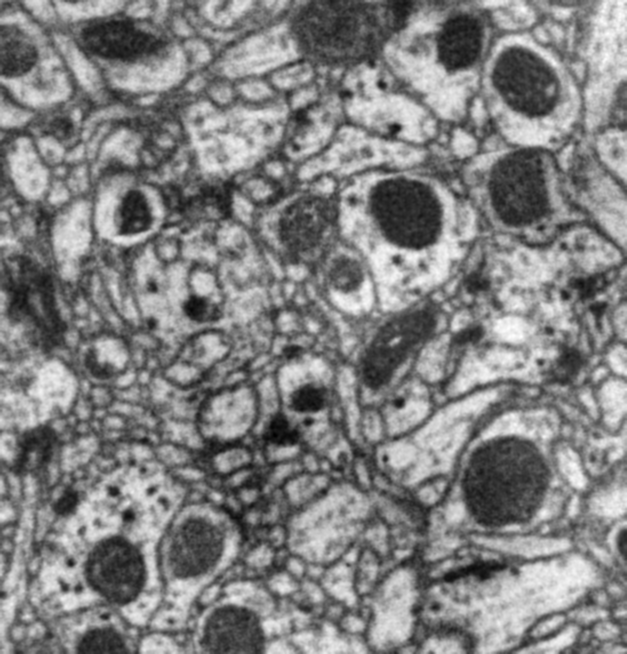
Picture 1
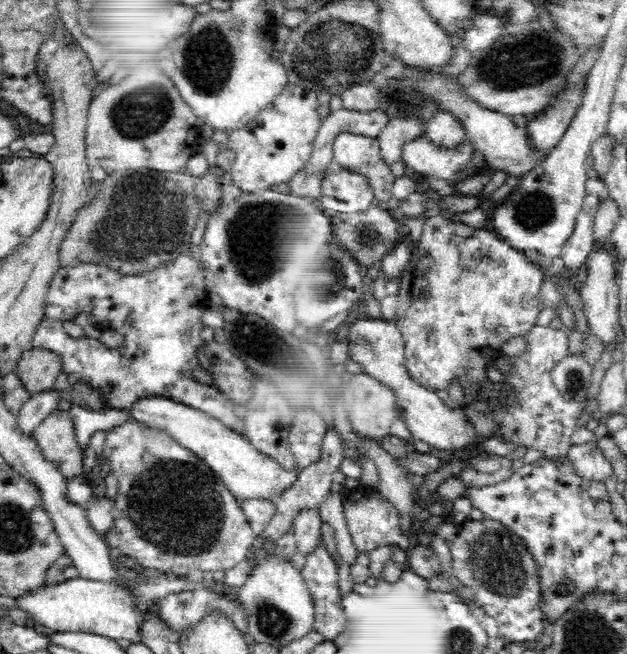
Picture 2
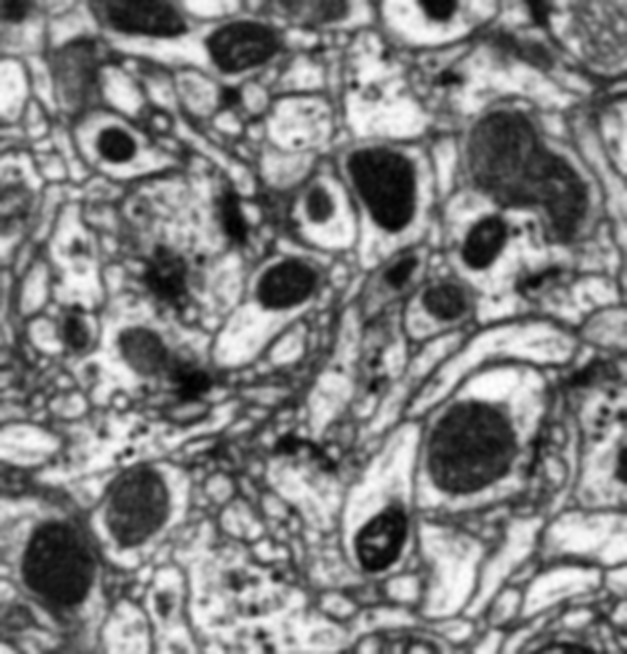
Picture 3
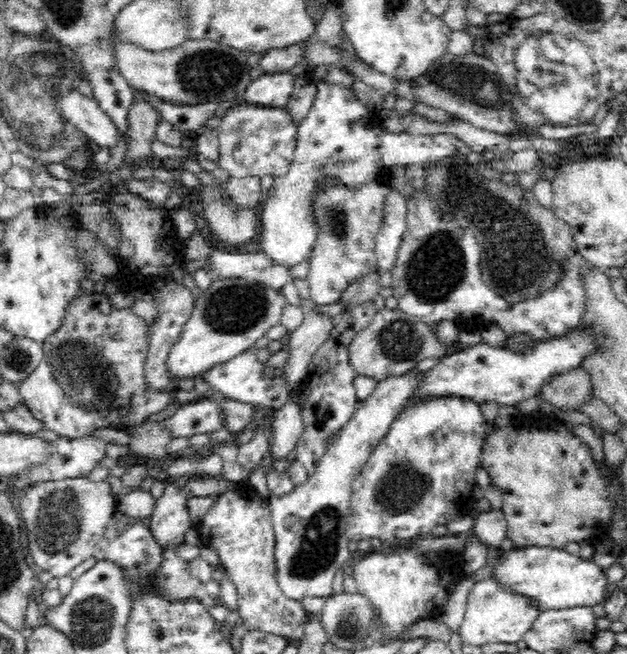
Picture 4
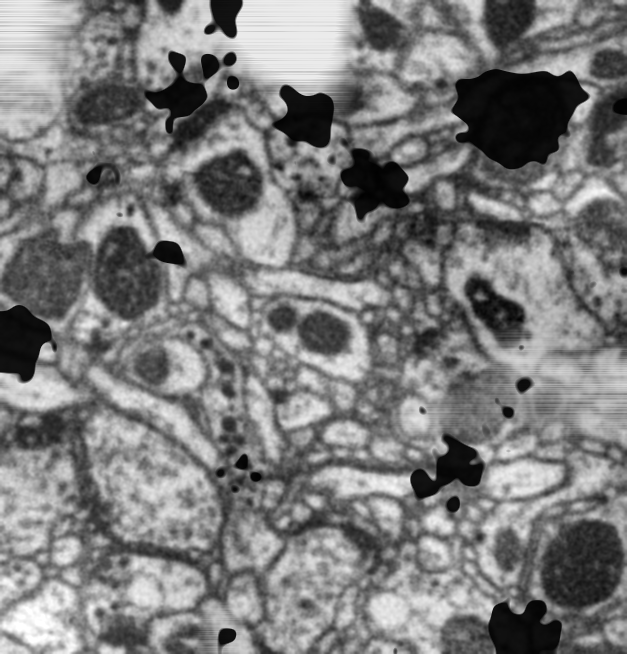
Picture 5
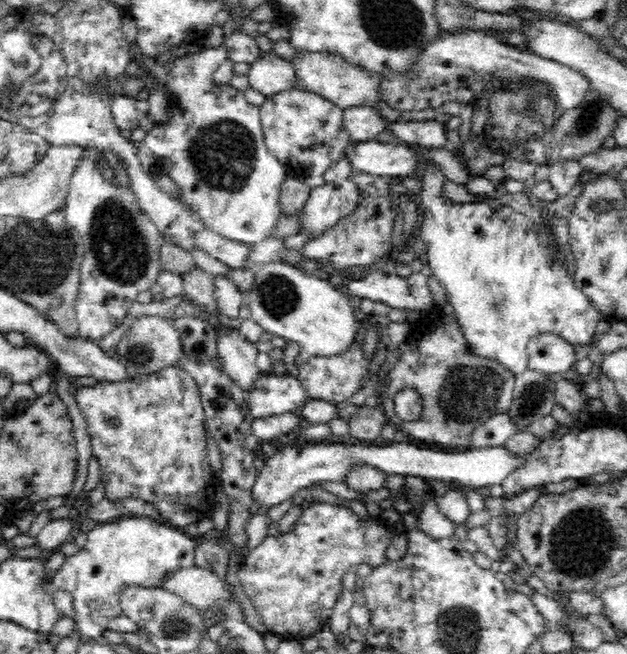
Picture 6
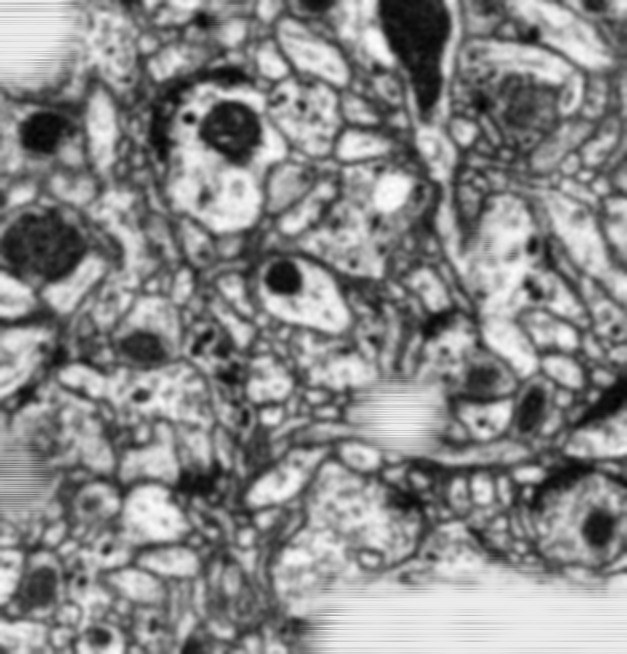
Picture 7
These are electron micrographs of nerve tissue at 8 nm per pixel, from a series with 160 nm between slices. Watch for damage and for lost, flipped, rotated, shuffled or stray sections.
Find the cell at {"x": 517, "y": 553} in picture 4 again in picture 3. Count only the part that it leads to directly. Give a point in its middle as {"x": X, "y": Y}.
{"x": 605, "y": 538}

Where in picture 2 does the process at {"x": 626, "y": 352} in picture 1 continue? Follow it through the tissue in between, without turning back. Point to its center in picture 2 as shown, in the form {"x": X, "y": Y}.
{"x": 38, "y": 407}

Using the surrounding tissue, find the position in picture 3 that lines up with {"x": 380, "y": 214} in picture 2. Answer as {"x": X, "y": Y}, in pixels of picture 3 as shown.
{"x": 265, "y": 158}

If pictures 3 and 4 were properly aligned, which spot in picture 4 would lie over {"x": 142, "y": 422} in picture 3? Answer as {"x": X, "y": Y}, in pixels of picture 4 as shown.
{"x": 76, "y": 441}

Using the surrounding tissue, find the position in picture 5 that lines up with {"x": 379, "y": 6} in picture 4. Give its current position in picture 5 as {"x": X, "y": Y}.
{"x": 190, "y": 29}

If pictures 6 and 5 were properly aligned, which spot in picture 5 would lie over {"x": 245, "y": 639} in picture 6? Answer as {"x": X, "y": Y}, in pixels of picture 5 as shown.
{"x": 251, "y": 653}

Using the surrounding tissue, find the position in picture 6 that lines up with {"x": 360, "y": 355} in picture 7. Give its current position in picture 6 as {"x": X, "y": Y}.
{"x": 347, "y": 362}

